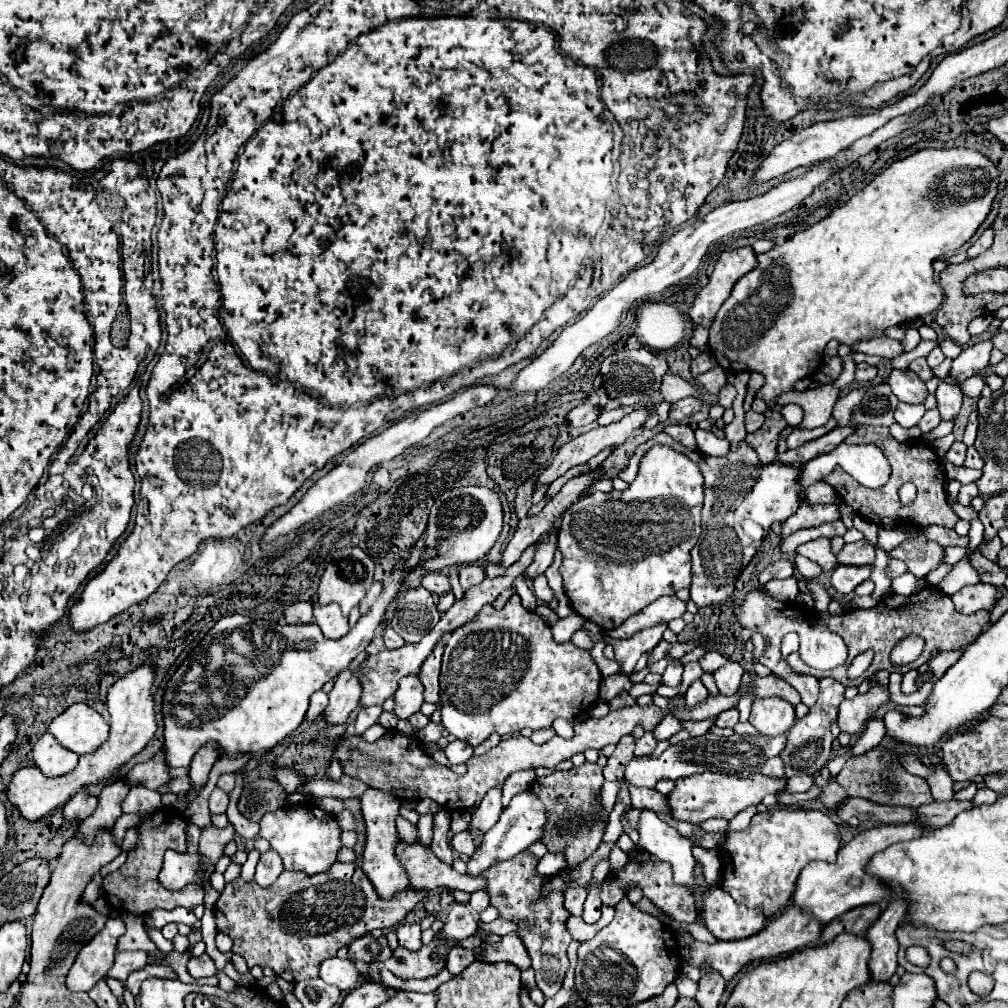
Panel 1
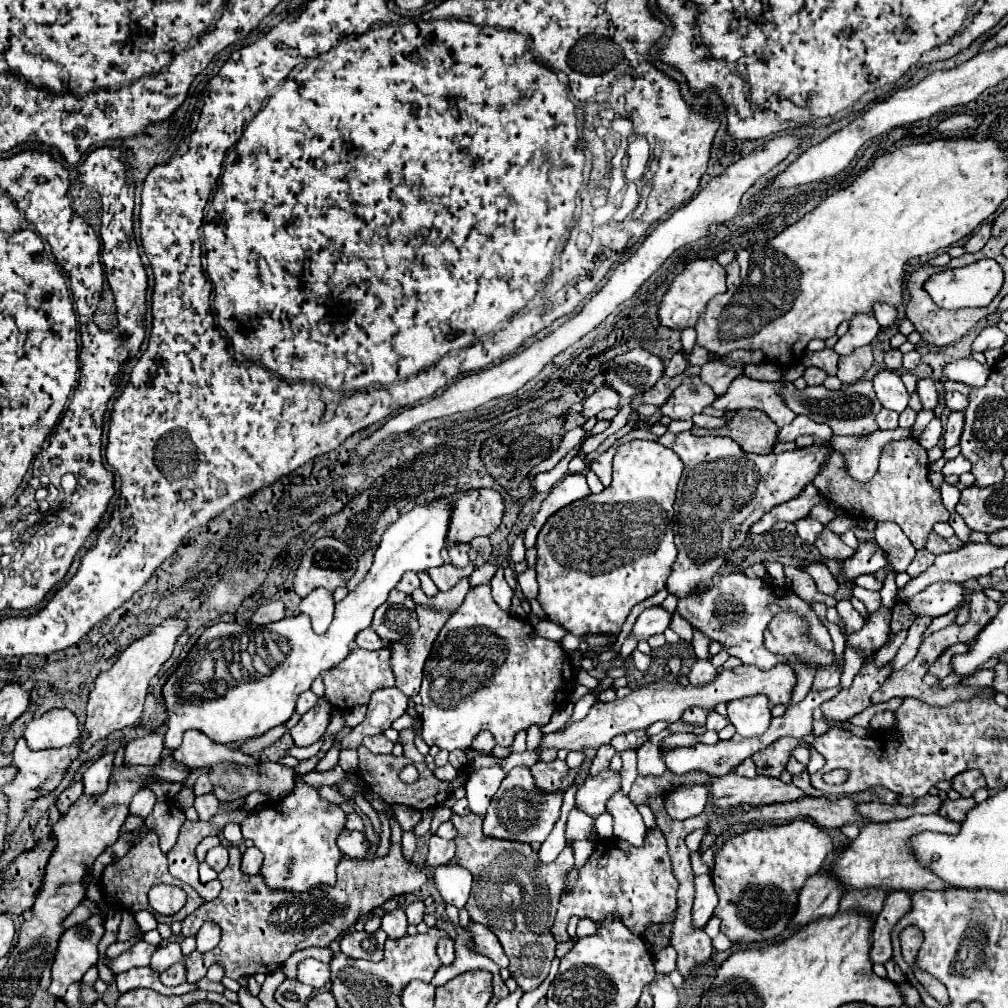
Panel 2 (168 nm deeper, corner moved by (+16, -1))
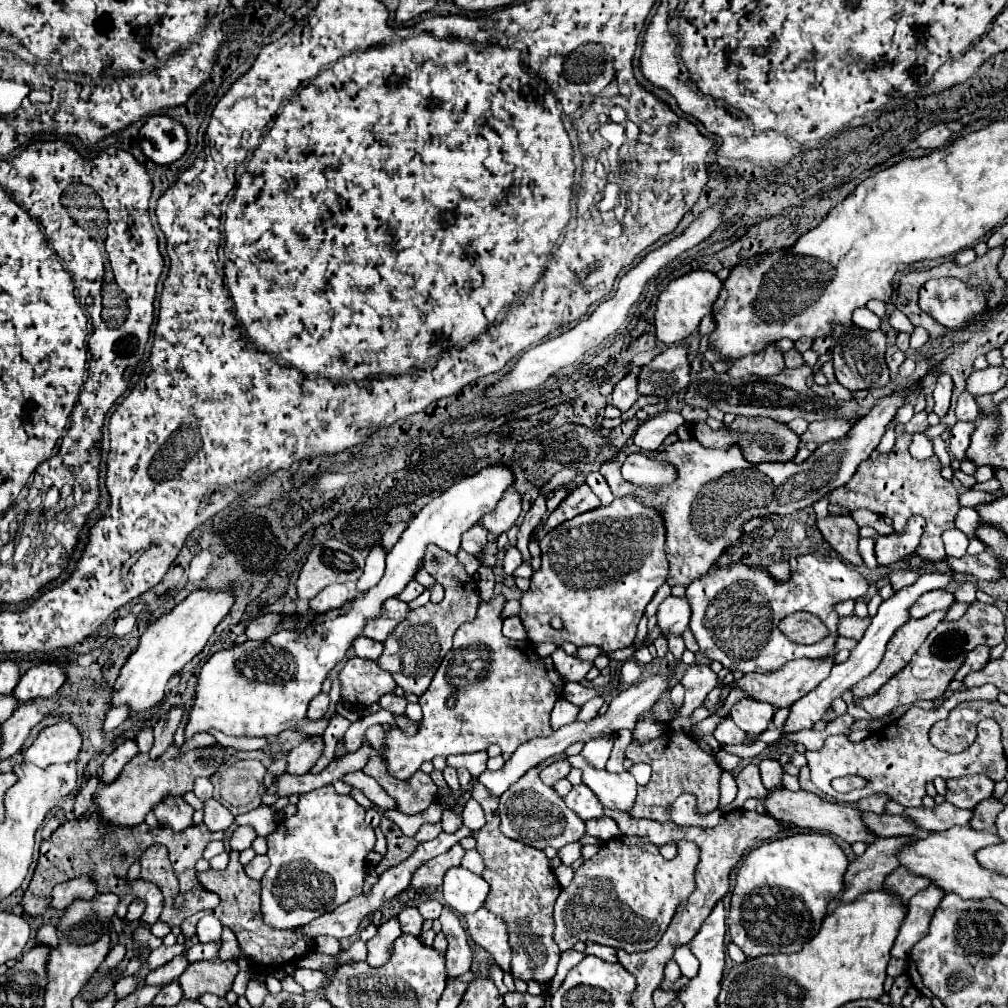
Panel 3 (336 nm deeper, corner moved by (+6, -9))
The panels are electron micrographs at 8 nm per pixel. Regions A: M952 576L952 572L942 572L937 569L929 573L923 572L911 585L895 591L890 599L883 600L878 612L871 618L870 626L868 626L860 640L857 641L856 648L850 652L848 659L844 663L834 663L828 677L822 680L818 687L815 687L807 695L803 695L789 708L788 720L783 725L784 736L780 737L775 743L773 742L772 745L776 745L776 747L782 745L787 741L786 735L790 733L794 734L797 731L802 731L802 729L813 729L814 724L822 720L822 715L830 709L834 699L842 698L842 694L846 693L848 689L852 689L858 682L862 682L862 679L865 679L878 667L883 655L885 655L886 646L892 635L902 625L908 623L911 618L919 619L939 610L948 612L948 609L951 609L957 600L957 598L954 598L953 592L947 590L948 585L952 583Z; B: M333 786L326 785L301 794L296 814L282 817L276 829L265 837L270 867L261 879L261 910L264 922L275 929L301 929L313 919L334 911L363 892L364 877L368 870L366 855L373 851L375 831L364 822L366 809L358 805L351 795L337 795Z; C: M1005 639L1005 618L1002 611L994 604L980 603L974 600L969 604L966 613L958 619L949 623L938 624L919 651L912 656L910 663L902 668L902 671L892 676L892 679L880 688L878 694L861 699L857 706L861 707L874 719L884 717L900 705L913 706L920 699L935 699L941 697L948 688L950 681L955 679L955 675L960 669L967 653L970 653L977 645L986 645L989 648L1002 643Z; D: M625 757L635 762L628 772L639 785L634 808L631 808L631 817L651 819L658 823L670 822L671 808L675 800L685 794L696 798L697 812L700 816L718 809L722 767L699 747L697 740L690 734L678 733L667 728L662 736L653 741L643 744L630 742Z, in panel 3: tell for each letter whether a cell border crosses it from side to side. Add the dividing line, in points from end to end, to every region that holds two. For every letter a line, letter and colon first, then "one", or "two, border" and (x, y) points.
A: two, border (946, 590), (933, 589), (924, 592), (910, 607), (909, 614), (911, 617)
B: one
C: one
D: two, border (635, 763), (643, 761), (651, 766), (649, 779), (639, 786)

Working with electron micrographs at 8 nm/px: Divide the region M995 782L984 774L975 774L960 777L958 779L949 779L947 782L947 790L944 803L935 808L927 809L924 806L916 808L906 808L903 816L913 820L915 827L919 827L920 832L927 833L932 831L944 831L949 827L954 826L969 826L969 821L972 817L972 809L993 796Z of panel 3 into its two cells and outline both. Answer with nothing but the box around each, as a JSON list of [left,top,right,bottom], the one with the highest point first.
[[945,774,995,810],[903,801,972,832]]

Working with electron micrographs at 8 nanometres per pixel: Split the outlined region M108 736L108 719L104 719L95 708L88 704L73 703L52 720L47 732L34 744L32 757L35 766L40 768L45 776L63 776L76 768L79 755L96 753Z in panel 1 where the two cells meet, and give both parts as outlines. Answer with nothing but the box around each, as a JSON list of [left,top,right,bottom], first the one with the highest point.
[[47,703,109,755],[32,732,79,777]]

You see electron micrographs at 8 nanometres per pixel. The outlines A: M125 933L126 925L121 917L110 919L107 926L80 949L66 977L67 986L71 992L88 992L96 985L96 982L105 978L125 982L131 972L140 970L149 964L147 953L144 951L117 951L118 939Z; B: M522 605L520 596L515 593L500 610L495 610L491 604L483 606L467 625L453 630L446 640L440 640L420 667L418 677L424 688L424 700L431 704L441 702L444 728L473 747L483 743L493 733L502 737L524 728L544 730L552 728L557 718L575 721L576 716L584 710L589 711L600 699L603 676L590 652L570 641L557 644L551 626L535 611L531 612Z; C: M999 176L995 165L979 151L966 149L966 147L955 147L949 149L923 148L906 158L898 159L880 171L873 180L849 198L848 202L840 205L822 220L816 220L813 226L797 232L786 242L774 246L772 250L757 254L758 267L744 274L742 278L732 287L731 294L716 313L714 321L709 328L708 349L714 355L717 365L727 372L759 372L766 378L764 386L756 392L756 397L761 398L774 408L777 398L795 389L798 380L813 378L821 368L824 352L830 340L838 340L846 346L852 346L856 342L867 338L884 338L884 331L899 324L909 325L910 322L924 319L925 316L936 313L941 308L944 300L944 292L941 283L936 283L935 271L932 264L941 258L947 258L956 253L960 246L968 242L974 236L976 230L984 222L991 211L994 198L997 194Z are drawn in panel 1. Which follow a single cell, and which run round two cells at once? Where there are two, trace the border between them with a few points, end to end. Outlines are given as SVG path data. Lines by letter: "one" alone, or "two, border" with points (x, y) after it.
A: two, border (117, 951), (114, 954), (112, 965), (107, 970), (106, 977)
B: two, border (445, 640), (438, 676), (440, 701)
C: one

